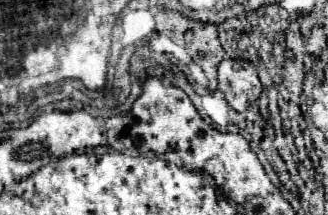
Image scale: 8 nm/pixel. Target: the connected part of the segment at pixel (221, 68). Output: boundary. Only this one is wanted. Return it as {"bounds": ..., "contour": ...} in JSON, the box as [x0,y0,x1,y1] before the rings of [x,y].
{"bounds":[218,61,262,111],"contour":[[[222,61],[218,65],[218,91],[224,93],[224,99],[232,109],[246,111],[262,93],[256,67],[250,61]]]}

